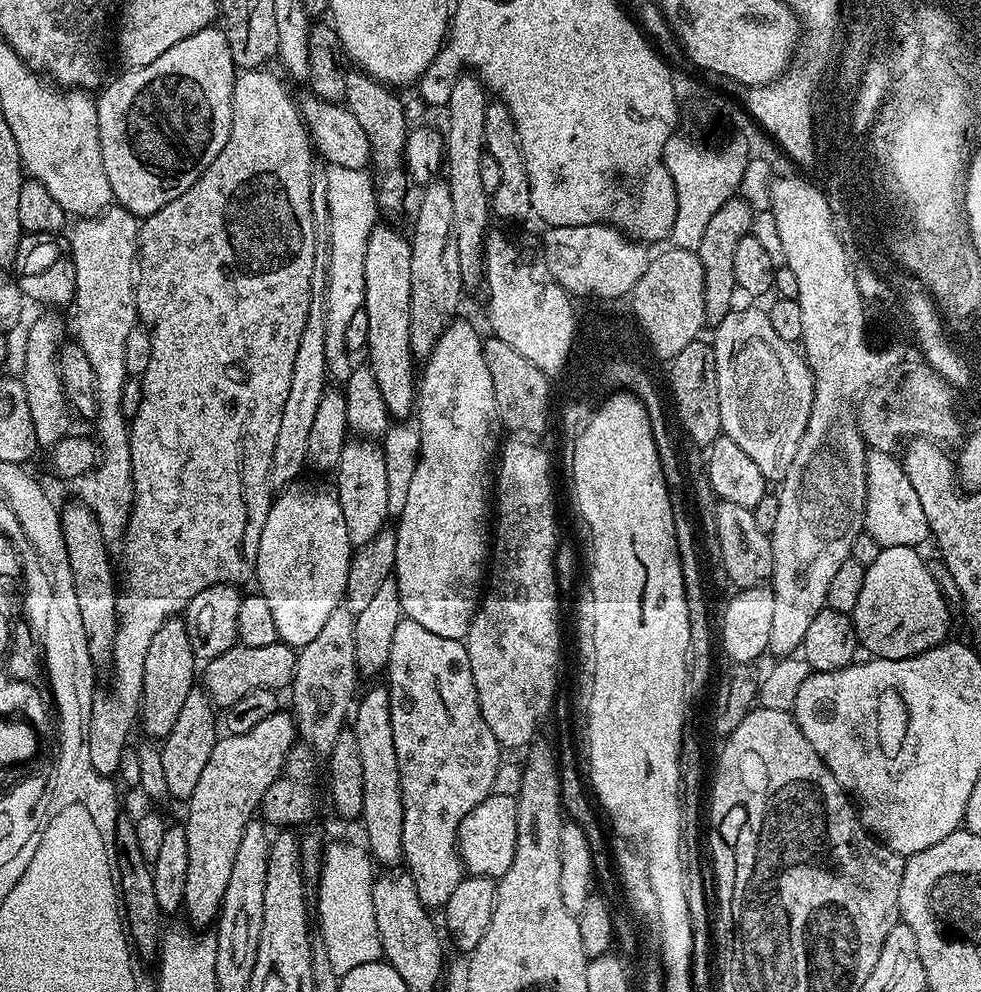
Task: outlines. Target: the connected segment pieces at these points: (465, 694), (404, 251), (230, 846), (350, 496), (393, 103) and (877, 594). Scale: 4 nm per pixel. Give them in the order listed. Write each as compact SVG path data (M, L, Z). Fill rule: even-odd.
M402 618L398 626L394 626L387 676L390 726L394 726L394 754L398 754L402 786L403 863L425 908L440 910L462 879L460 850L456 847L460 823L470 810L474 810L474 806L478 806L478 802L493 795L494 774L498 774L498 766L502 763L502 749L494 734L490 734L486 718L482 718L474 674L470 670L468 646L464 640L442 638L426 630L426 626L418 626L418 622Z
M384 222L377 223L366 246L364 310L369 323L367 367L374 370L389 417L408 418L418 400L418 372L412 369L410 350L410 250L409 237Z
M277 710L274 714L270 714L270 718L266 718L263 722L258 722L258 726L254 726L254 730L246 730L246 734L234 734L233 736L224 734L217 739L214 750L210 750L210 759L206 762L202 774L198 778L198 786L194 786L194 794L186 802L188 808L188 817L182 820L182 827L186 830L186 894L184 895L183 915L188 915L188 920L197 929L204 928L213 923L216 917L220 915L220 907L222 906L222 898L226 894L226 882L230 882L230 869L234 866L234 853L238 850L239 844L242 843L242 833L246 830L246 822L250 822L258 812L261 802L264 801L266 790L270 786L274 786L276 780L281 779L282 773L285 771L285 757L288 757L290 750L298 740L296 730L296 721L293 720L291 711Z
M372 438L349 439L336 464L334 475L342 518L346 518L346 534L350 534L353 549L361 548L366 542L370 542L370 538L374 538L374 534L381 532L390 520L383 447Z
M352 70L348 72L348 77L346 78L346 94L343 99L343 103L350 110L350 114L354 114L354 118L358 118L362 130L366 130L366 138L372 147L370 168L374 173L376 203L383 211L385 208L388 212L396 212L403 206L404 199L408 196L408 188L410 189L410 177L404 163L404 147L408 141L410 123L408 124L407 118L404 117L403 102L392 92L395 91L389 85L380 83L373 76L369 76L367 72Z
M910 546L881 548L878 558L865 567L862 594L850 615L857 641L875 659L910 658L949 639L944 592L918 553Z

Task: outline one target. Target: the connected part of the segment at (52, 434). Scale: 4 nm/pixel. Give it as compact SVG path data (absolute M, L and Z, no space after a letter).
M40 316L28 328L28 337L24 340L24 373L22 379L26 390L26 403L30 406L30 418L34 418L36 443L41 449L55 449L60 441L69 435L68 399L64 396L62 382L58 374L56 356L60 345L66 340L66 324L56 316Z

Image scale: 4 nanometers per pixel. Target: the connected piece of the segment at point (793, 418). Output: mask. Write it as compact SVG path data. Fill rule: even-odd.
M740 308L728 312L722 322L715 325L716 340L711 341L714 362L718 374L718 406L722 410L722 432L730 437L758 465L758 470L769 482L784 479L794 454L798 454L798 442L806 434L806 422L810 418L814 385L811 384L811 370L808 361L798 351L796 344L787 344L770 326L767 311L760 308Z

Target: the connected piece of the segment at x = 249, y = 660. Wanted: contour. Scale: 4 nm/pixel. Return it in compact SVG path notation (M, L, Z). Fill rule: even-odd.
M283 642L270 646L237 646L218 654L218 658L207 661L202 668L202 687L217 709L229 708L242 694L250 690L270 688L287 689L294 678L297 649ZM204 680L204 681L203 681Z

